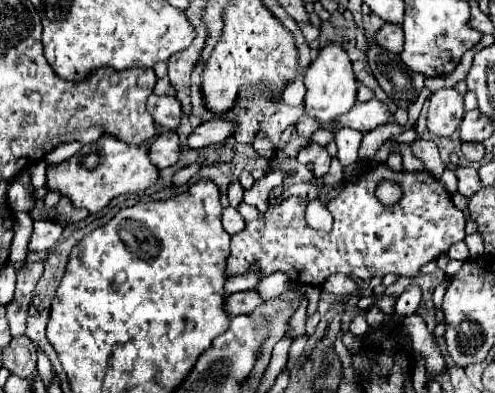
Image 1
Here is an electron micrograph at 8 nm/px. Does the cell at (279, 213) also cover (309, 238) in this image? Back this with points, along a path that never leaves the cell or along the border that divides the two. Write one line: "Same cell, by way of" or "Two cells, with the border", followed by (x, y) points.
Same cell, by way of (279, 235)

